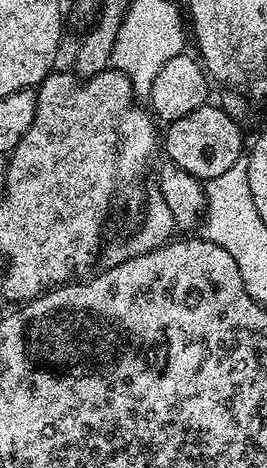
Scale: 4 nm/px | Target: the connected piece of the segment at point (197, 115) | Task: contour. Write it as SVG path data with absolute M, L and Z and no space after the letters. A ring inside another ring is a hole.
M212 105L199 106L194 108L194 112L182 116L182 120L167 123L165 130L168 131L162 134L162 150L168 153L167 161L201 180L222 176L222 172L227 172L235 162L241 161L246 150L246 142L244 146L244 138L240 135L241 123L230 117L223 105Z

